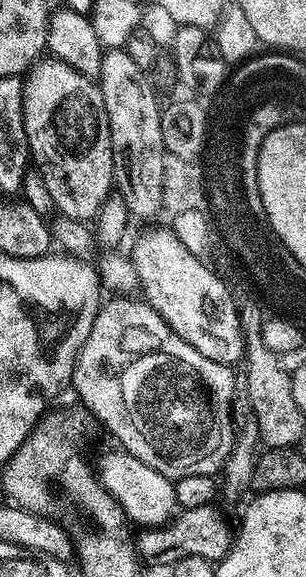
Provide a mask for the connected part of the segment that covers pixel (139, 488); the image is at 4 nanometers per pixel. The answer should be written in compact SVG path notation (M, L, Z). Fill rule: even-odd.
M117 451L104 457L96 468L100 473L102 485L112 494L112 498L118 500L118 505L121 506L127 521L134 526L142 524L138 526L143 529L160 528L164 524L169 524L174 519L178 508L174 481L169 480L164 474L152 470L152 466L140 462L140 458L136 458L130 452Z

